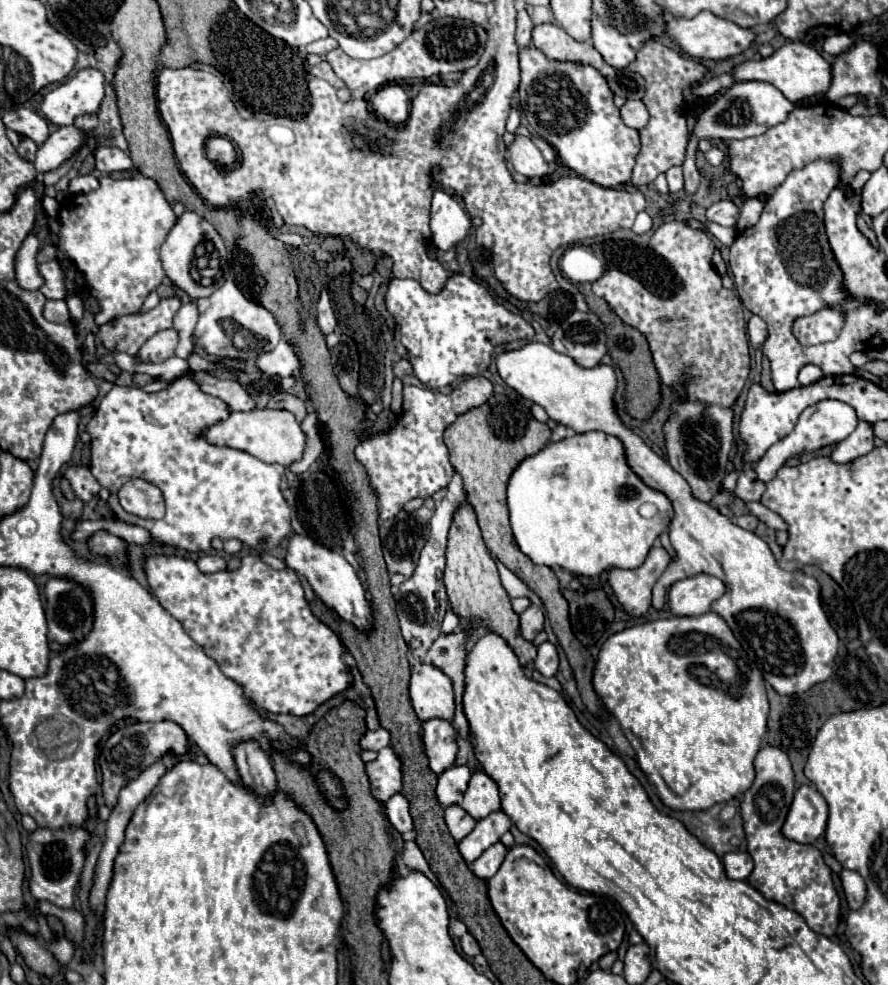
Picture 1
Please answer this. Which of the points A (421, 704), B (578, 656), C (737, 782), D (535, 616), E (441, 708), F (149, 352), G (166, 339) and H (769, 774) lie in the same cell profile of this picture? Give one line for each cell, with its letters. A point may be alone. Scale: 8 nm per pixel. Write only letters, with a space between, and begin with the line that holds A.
A E
B
C
D
F G
H

